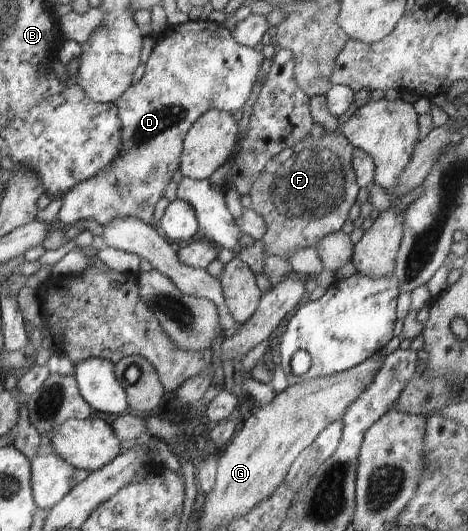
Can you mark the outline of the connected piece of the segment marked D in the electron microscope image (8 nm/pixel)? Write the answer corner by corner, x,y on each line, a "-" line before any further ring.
203,17
168,26
159,33
146,62
144,76
135,84
131,84
115,101
122,125
120,154
105,171
90,180
79,182
61,197
63,204
57,215
59,221
67,228
84,219
95,219
97,223
107,226
115,218
132,217
151,226
155,204
163,197
166,185
179,168
183,140
189,128
210,109
223,110
231,115
242,109
251,95
251,88
256,82
263,60
262,52
237,43
223,24

